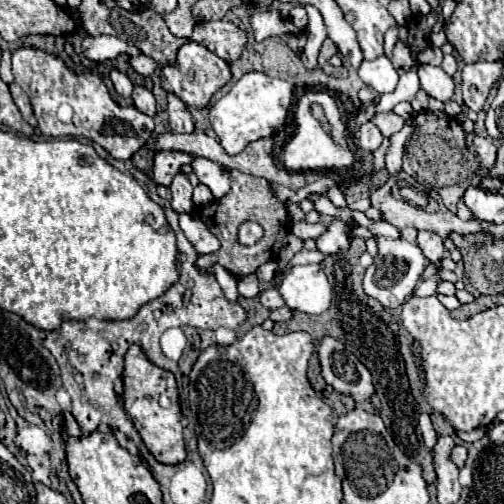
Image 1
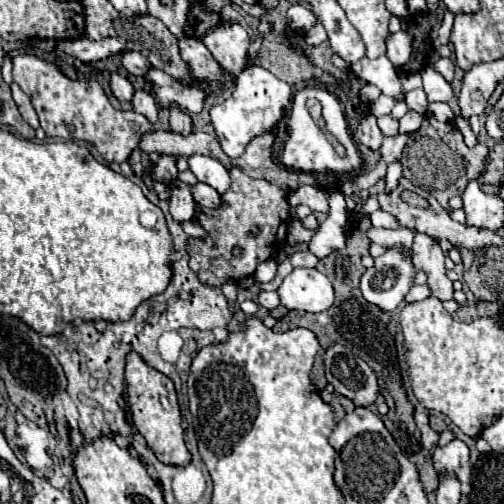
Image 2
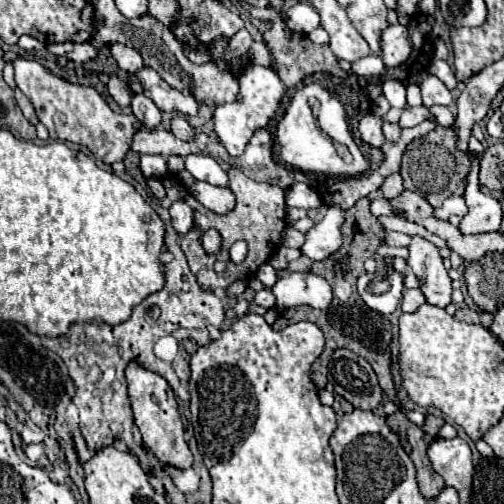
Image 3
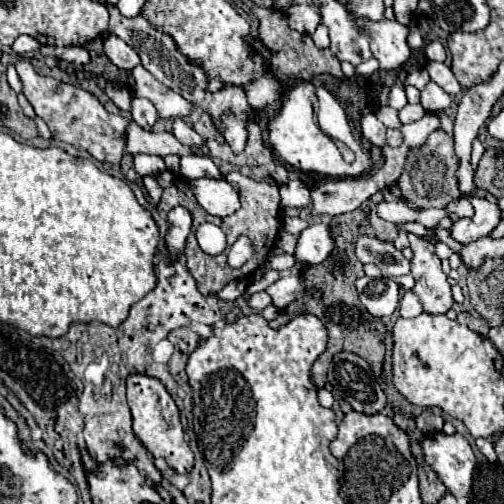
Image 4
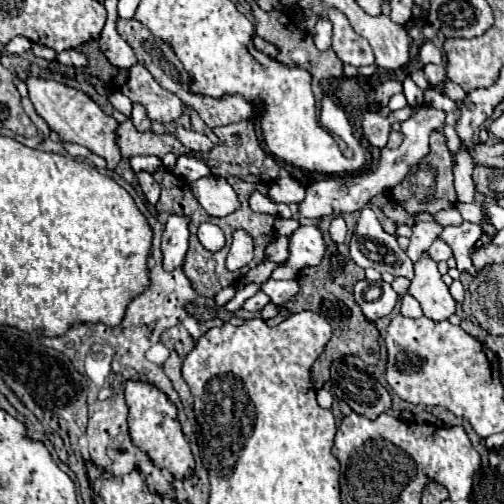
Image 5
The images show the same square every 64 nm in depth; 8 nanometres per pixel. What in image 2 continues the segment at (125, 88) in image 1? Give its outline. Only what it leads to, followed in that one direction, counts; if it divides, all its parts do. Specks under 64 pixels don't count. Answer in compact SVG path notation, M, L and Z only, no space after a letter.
M112 74L112 80L110 80L110 90L112 90L112 94L120 100L120 102L128 102L130 98L132 98L132 94L134 94L134 88L132 88L132 84L126 80L126 78L122 78L120 74Z

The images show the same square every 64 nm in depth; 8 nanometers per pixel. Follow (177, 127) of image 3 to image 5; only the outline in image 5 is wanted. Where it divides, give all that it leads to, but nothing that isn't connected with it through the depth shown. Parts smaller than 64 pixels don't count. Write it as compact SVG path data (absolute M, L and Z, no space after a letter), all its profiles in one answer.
M178 126L176 136L178 136L178 140L180 140L188 150L192 150L192 152L202 152L202 154L206 154L206 152L210 152L210 150L214 148L214 144L212 144L204 134L198 134L198 132L194 132L194 130L186 130L186 128L182 128L182 126Z

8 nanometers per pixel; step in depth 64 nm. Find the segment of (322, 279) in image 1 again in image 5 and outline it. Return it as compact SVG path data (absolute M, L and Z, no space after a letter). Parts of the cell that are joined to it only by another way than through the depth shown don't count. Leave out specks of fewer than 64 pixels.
M266 280L264 284L260 284L260 290L264 294L268 294L268 298L276 304L276 306L282 306L286 304L292 296L296 296L298 292L298 284L296 280L286 280L286 282L280 282L280 280Z

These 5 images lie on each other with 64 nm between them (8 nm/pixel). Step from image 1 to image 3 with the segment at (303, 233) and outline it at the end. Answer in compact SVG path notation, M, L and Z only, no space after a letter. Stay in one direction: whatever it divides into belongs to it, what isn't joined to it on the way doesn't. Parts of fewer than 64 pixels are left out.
M290 226L282 234L284 234L282 244L288 246L288 248L300 248L300 244L304 244L304 234L294 230L294 228L290 228Z

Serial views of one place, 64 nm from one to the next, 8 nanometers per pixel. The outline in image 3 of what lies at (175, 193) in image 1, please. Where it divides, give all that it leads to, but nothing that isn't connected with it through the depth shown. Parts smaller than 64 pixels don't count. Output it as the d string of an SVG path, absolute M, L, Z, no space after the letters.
M178 200L176 204L172 204L170 206L170 218L172 218L172 226L174 226L174 230L180 234L180 236L184 236L190 228L192 228L192 208L184 202L184 200Z

